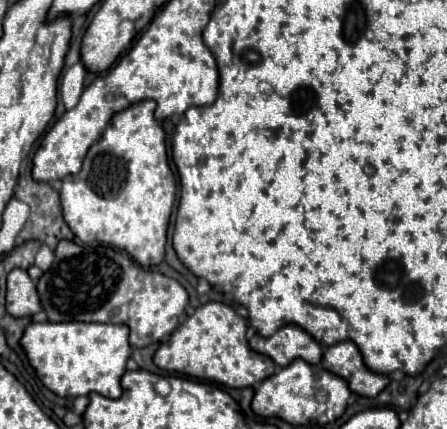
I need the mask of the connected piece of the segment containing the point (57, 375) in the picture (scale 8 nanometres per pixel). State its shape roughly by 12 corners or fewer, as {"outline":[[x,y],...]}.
{"outline":[[32,322],[22,346],[46,388],[120,398],[128,326]]}

